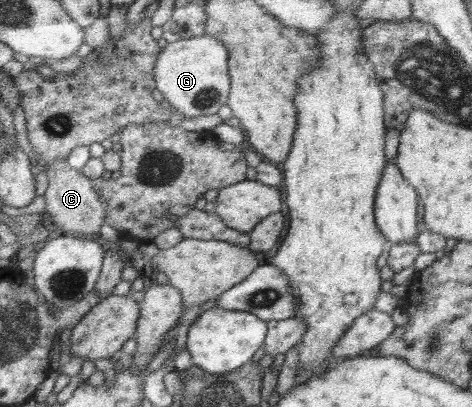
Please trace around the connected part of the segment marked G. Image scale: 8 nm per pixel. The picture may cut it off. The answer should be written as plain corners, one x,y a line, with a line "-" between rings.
201,35
169,43
160,52
155,63
157,89
173,109
187,117
214,115
220,107
229,102
231,73
229,72
230,53
219,38

